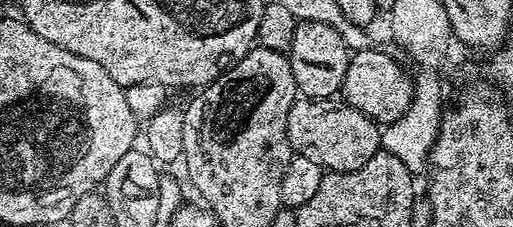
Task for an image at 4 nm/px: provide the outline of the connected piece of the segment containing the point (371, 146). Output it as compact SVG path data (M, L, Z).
M298 97L287 115L287 135L294 152L311 157L320 167L330 171L363 169L377 151L382 150L382 128L371 117L359 113L351 104L340 98L306 99Z

